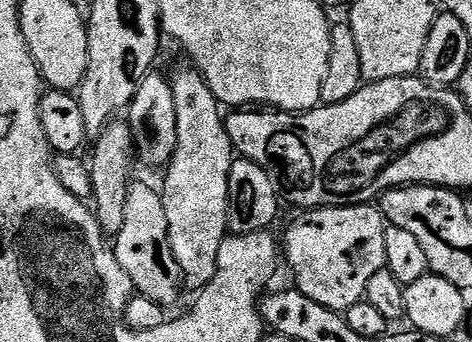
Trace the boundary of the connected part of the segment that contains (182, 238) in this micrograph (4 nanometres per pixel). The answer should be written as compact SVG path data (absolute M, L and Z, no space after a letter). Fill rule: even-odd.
M197 68L181 69L171 77L173 98L175 99L175 119L177 120L177 142L165 173L165 186L159 192L163 199L163 211L167 211L167 231L171 239L171 249L179 263L184 286L192 291L200 291L213 281L217 270L219 247L227 235L227 207L229 206L229 180L235 160L235 150L227 135L223 106L211 87L203 79Z

